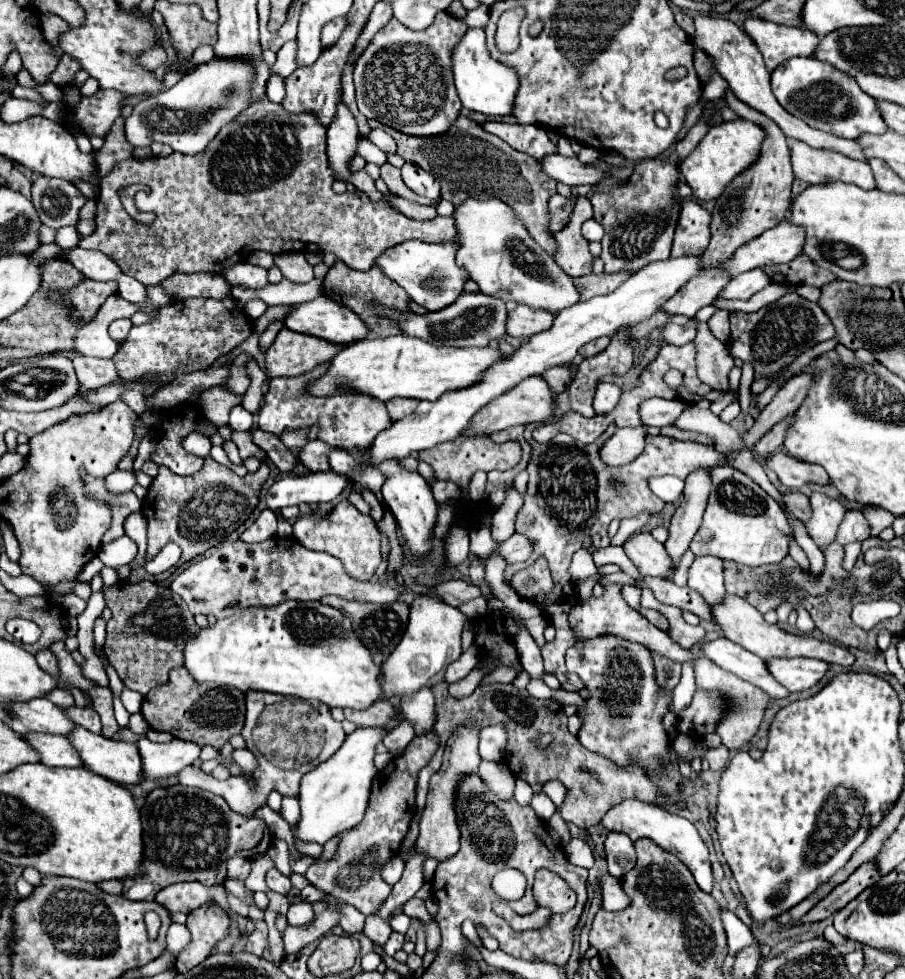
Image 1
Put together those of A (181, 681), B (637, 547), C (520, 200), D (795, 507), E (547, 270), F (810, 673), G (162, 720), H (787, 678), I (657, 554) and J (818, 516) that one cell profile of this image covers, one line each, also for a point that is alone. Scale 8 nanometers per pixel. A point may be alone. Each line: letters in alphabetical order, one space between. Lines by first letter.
A G
B I
C
D
E
F H
J

